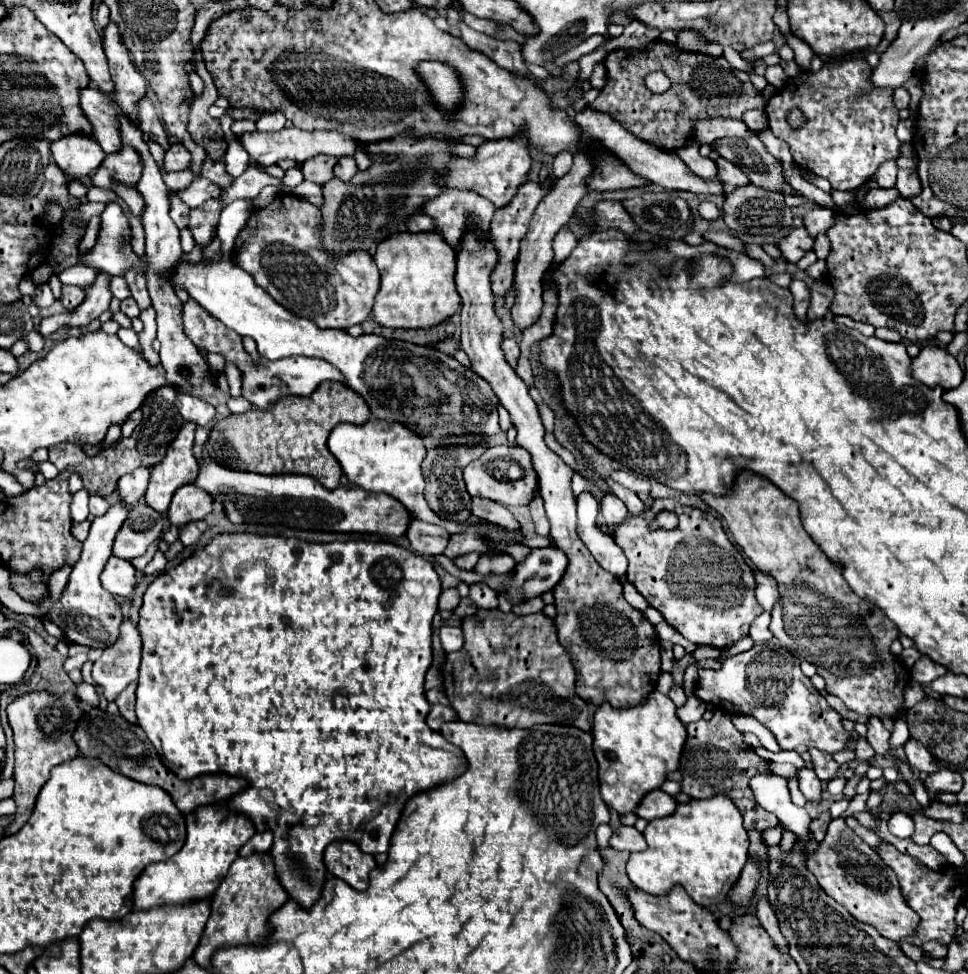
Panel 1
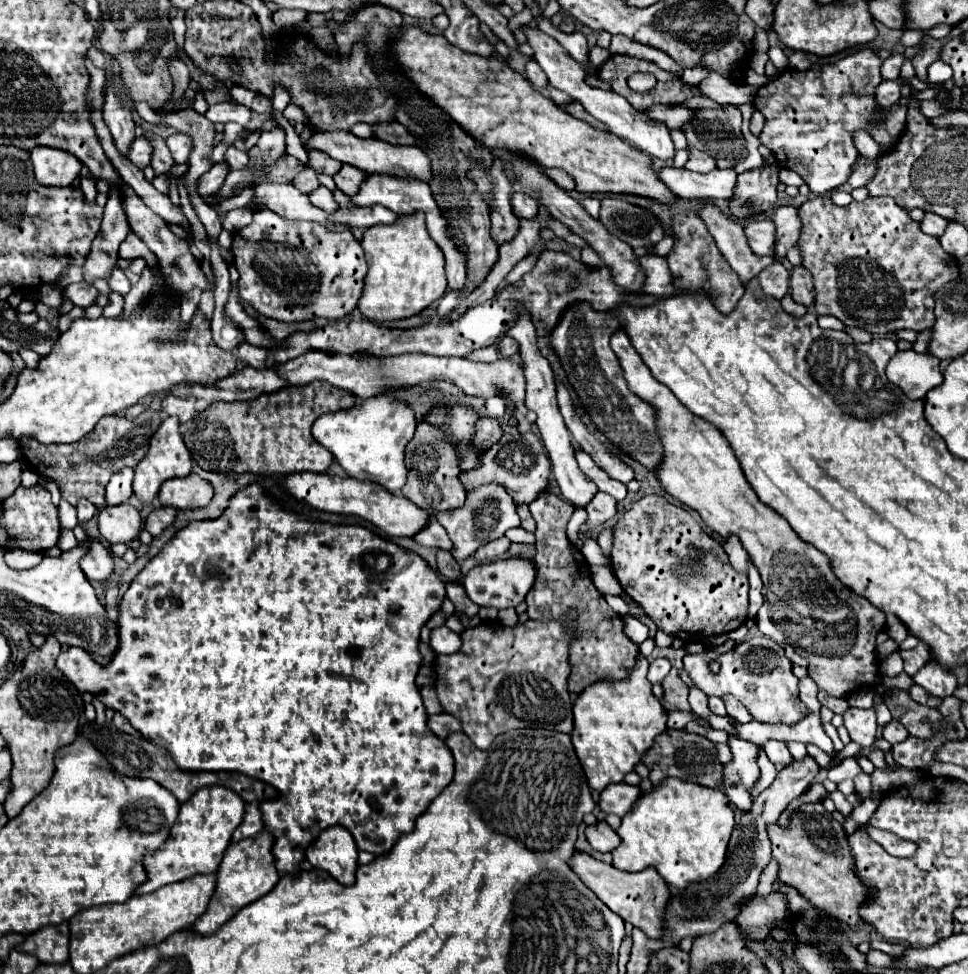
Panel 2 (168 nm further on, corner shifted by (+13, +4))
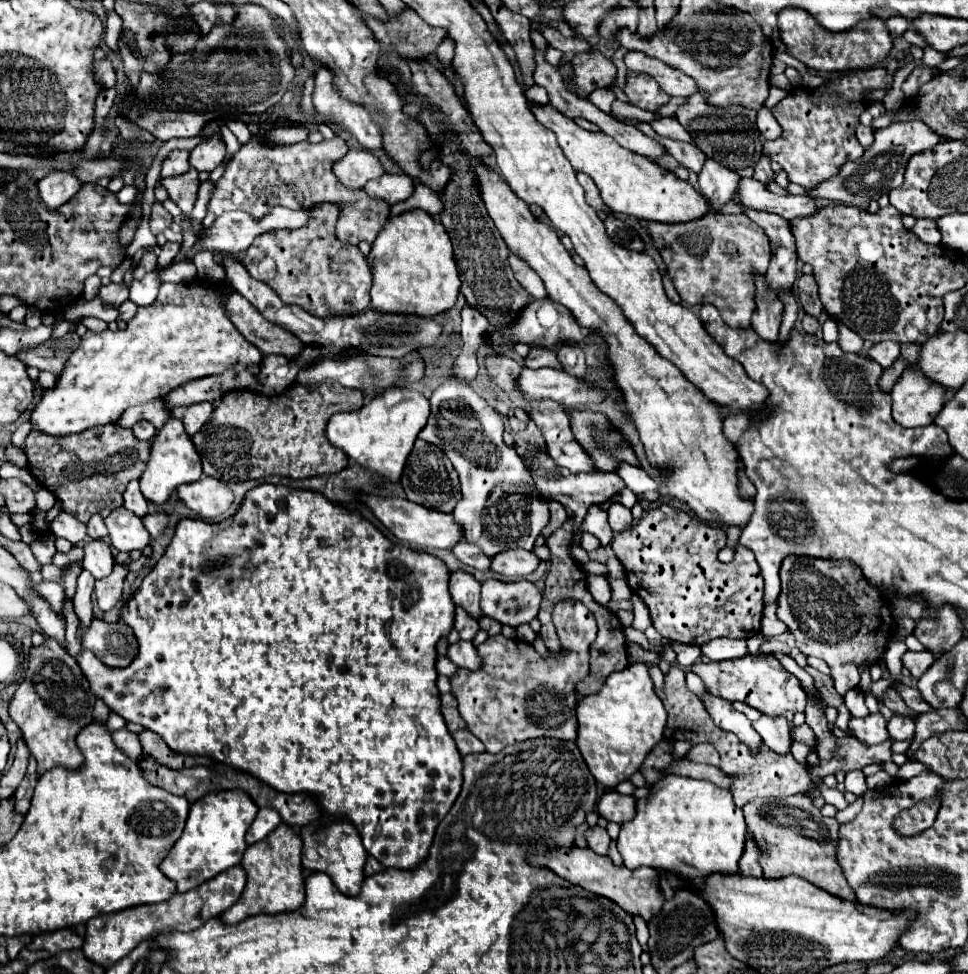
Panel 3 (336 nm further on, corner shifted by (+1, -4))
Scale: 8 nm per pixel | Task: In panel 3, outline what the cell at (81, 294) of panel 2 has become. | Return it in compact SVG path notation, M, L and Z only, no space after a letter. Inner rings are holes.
M110 283L108 287L100 287L98 297L102 299L104 305L118 309L126 299L128 299L128 287L124 283Z

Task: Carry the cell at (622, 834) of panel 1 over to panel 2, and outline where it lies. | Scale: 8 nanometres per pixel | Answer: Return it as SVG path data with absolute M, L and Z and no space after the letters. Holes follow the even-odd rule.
M606 821L586 827L586 839L592 845L592 849L600 851L600 853L614 851L614 847L618 845L618 835L614 829L610 829L610 825Z

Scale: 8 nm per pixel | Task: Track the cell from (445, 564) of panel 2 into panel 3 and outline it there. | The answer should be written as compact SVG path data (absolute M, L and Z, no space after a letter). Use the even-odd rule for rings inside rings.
M466 571L450 573L450 595L456 605L464 607L472 617L480 619L480 583Z

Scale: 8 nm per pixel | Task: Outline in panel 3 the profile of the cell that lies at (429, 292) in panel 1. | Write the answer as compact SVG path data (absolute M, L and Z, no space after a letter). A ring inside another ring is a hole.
M414 209L386 221L368 255L372 267L372 309L382 313L434 317L448 311L460 291L460 275L442 223L422 209Z

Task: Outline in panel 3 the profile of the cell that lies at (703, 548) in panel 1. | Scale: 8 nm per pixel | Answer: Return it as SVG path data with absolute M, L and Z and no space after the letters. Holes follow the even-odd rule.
M660 505L632 529L614 535L610 547L626 569L630 589L646 603L656 631L676 643L704 645L718 637L750 639L760 631L764 581L760 567L742 545L732 563L718 561L726 533L698 521L690 511Z

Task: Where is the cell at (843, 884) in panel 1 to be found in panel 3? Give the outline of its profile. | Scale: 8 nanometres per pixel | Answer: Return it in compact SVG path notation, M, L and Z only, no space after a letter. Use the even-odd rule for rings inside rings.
M806 795L782 797L776 801L754 799L742 807L748 831L754 835L758 847L762 849L762 869L766 879L778 879L786 875L798 875L812 885L828 891L834 897L856 901L854 889L846 883L842 867L836 861L838 849L838 827L836 819L820 815L812 799Z

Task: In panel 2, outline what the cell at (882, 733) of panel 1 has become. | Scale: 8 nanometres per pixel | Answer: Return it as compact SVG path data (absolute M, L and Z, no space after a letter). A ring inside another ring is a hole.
M850 707L844 711L844 727L848 729L852 741L856 741L862 747L870 747L878 735L876 715L874 709L856 709Z

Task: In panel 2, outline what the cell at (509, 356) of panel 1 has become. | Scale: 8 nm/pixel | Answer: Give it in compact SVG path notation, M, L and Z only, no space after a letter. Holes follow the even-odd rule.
M506 335L498 343L498 351L502 357L514 357L514 355L518 355L518 341L514 341L512 337Z

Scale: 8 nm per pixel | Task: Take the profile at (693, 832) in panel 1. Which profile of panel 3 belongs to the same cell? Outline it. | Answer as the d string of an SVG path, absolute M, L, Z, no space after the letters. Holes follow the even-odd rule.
M666 775L648 797L638 799L636 817L622 825L618 851L630 871L644 865L654 867L700 889L710 875L738 873L746 833L742 809L734 805L728 789L710 781Z

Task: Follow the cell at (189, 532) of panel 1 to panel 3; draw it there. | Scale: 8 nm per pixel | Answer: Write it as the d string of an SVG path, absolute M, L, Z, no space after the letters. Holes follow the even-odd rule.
M150 513L144 517L144 525L150 533L150 537L158 537L162 535L162 531L168 527L168 521L170 521L170 515L168 513Z

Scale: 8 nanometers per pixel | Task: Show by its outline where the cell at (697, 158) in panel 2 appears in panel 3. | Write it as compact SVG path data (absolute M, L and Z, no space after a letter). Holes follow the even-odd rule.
M656 137L664 147L666 151L680 163L684 165L686 169L694 171L696 175L702 171L702 165L706 163L706 155L694 145L694 143L682 143L682 141L674 141L674 139L662 139L662 137Z

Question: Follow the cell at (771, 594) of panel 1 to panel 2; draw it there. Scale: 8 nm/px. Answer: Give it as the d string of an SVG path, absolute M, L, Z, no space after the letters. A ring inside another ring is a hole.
M730 535L730 537L726 537L726 539L722 541L722 547L724 547L726 555L730 557L730 563L732 563L732 567L734 567L736 571L740 571L740 573L746 573L746 571L748 571L748 563L746 563L746 559L748 559L748 553L746 553L746 549L742 547L740 539Z

